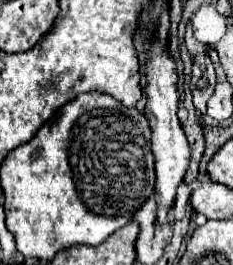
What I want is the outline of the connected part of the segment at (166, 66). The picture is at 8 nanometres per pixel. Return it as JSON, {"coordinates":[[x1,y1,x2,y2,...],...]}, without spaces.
{"coordinates":[[152,41,148,45,150,51,150,63,146,65,146,75,148,75,148,103,146,103,146,115,148,123,152,129,152,153,154,153,154,165,156,165,156,201,158,201,158,223,166,225,168,223,168,213,174,207,176,201,176,191,180,183,186,177,188,163,190,163,190,145,186,141,186,135,182,131,182,125,178,121,178,91,176,91,176,65,168,51,162,51,162,43]]}

